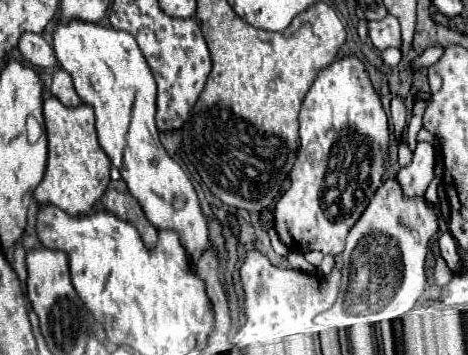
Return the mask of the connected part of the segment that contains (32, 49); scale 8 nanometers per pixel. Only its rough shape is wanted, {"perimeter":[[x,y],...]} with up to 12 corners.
{"perimeter":[[24,32],[18,50],[28,62],[56,64],[52,46],[40,34]]}

